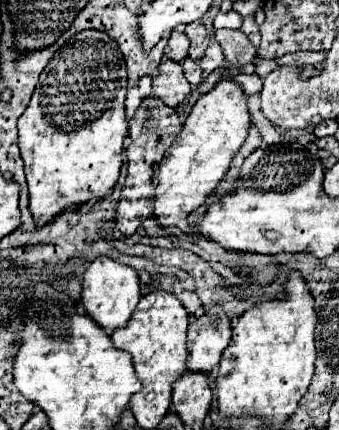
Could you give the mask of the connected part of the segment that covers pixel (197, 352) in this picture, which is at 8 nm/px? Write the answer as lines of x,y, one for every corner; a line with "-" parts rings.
213,306
203,316
193,318
187,332
187,370
211,372
219,364
229,338
231,324
221,306

